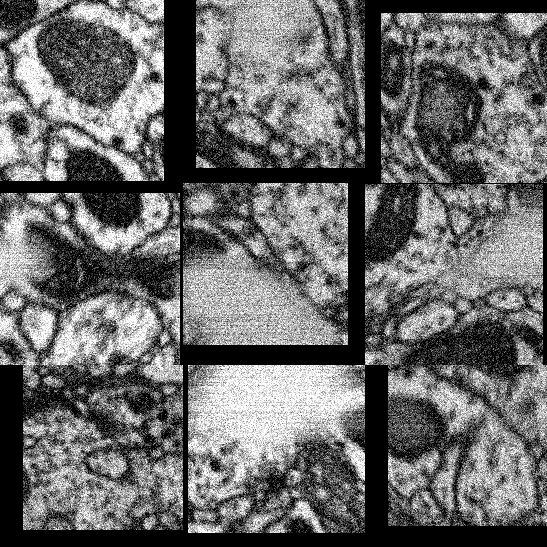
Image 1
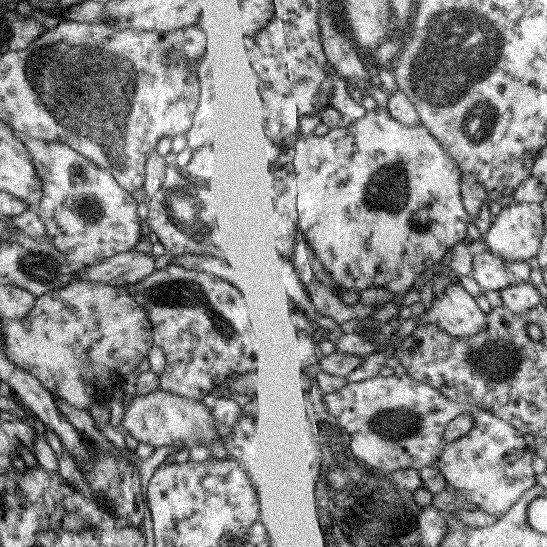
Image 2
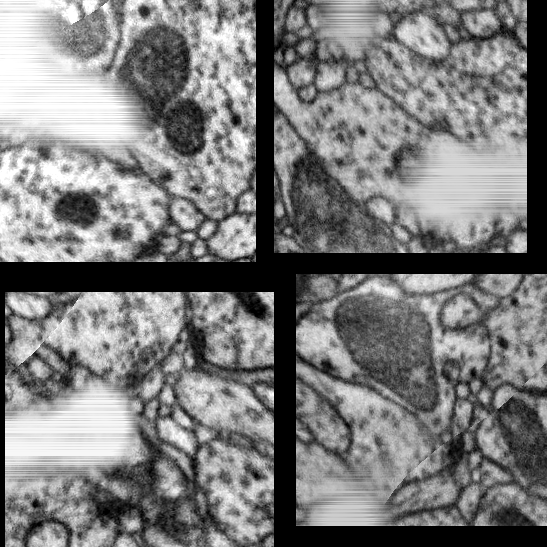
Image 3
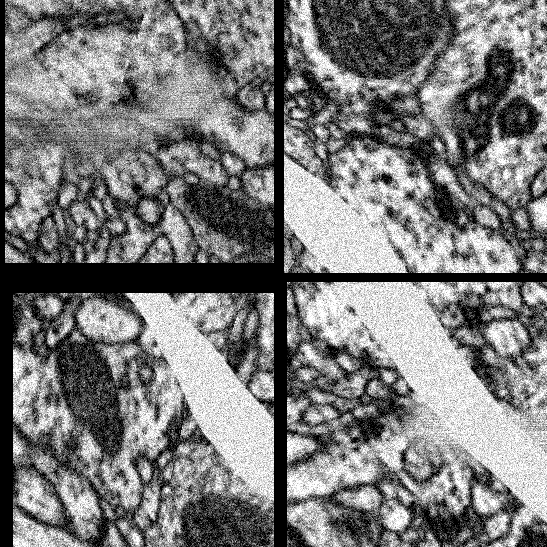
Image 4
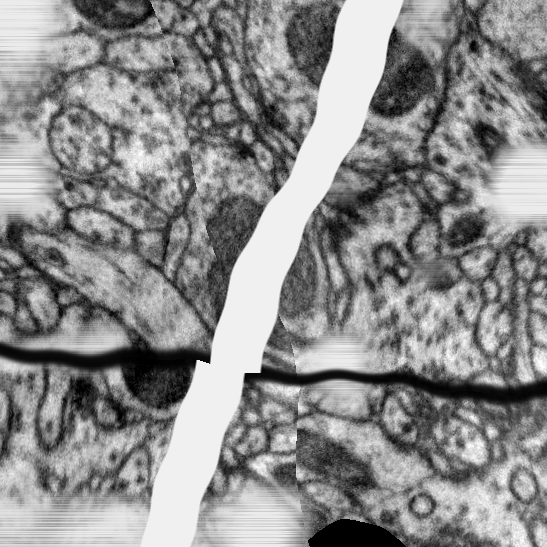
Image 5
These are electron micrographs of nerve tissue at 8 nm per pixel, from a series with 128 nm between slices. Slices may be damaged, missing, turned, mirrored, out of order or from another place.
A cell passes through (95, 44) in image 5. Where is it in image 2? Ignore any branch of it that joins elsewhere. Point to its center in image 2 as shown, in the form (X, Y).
(167, 6)

